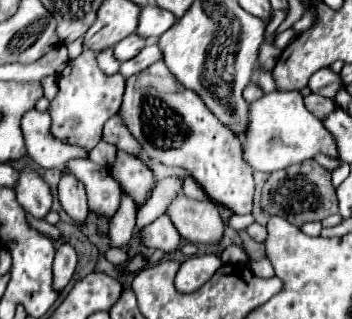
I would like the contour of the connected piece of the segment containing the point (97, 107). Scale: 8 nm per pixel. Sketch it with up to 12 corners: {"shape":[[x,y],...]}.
{"shape":[[92,50],[58,74],[50,134],[88,152],[118,112],[126,78]]}

